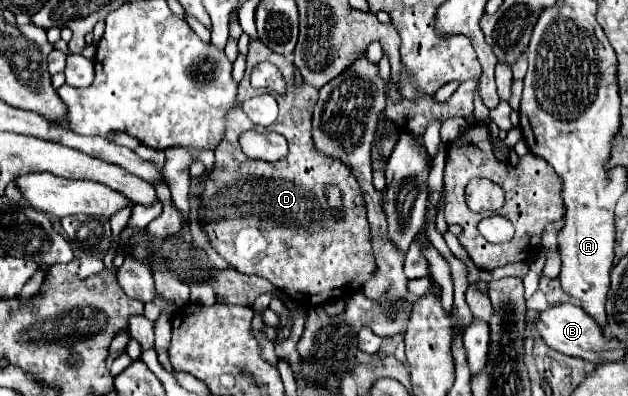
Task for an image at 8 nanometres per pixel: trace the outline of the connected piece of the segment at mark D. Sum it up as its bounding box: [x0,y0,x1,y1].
[198,40,376,308]

